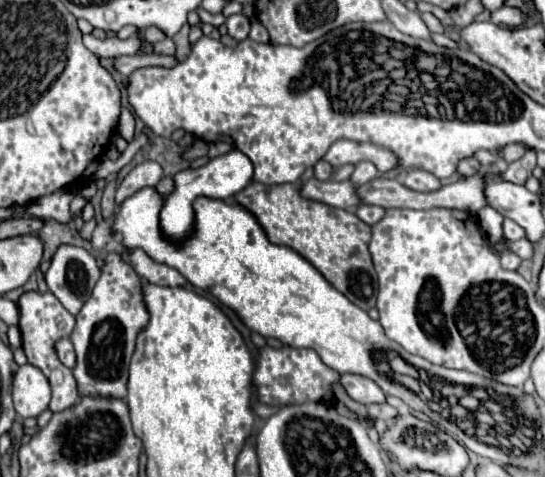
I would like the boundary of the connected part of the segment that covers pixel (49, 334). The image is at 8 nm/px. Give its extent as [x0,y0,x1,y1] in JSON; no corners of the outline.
[18,293,80,411]

